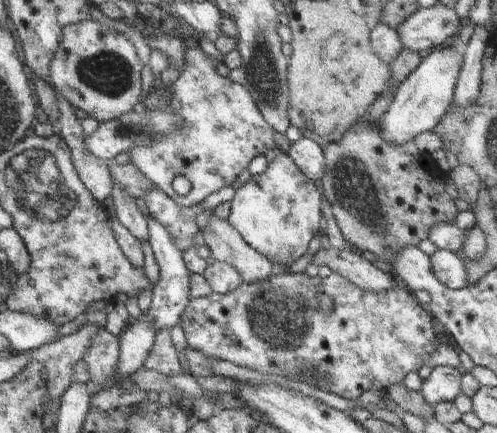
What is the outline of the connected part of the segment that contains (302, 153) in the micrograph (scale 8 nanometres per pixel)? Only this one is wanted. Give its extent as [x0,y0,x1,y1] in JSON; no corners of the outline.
[285,137,325,183]

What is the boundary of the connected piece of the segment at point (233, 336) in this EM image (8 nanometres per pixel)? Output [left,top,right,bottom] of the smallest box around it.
[182,272,442,400]

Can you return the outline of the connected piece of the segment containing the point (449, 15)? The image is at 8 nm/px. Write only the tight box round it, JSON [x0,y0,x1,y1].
[397,3,463,53]

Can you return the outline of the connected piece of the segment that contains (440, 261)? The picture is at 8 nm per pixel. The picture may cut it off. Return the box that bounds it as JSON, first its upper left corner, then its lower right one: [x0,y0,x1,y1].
[429,249,467,289]

